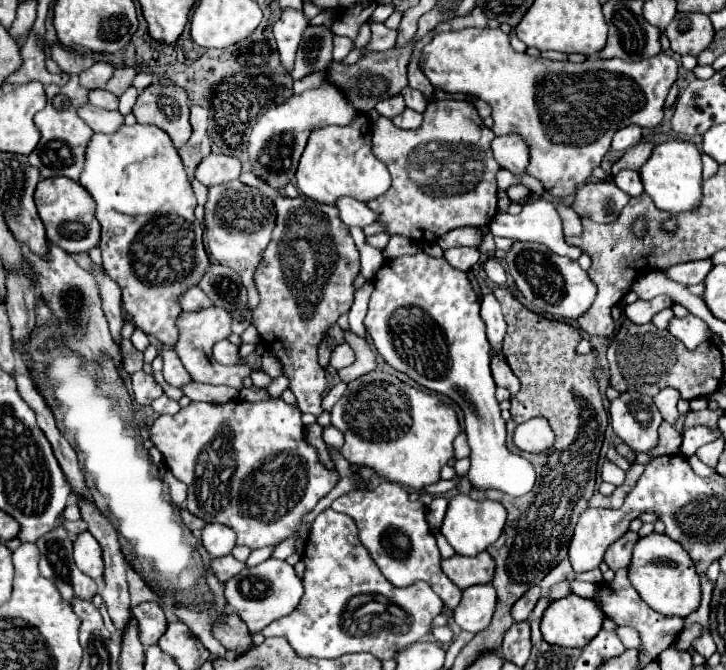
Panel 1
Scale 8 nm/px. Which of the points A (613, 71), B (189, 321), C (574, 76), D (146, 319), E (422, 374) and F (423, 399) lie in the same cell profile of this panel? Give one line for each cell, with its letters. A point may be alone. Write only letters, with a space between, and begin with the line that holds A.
A C
B
D
E
F

